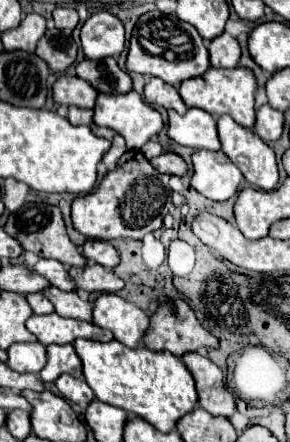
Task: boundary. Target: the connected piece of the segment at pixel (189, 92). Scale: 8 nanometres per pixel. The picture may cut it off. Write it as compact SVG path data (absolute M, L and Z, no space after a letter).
M235 66L235 68L209 68L203 76L195 76L189 78L185 82L181 82L179 86L179 94L185 100L185 104L191 108L201 108L209 114L229 114L237 124L245 126L245 128L253 128L255 126L255 94L259 90L257 78L249 68L243 66Z

